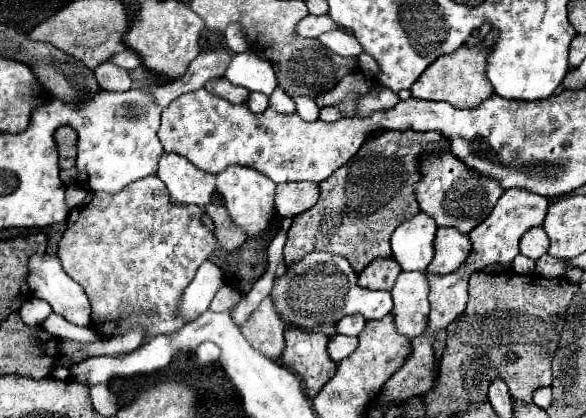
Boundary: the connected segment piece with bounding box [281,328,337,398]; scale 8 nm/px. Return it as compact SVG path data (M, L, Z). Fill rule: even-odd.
M299 328L285 330L285 352L281 360L301 376L309 398L317 396L323 384L335 374L337 364L327 354L327 342L329 338L321 332L301 332Z

